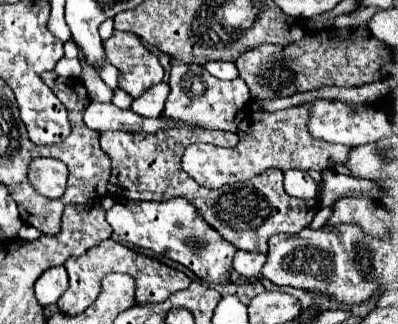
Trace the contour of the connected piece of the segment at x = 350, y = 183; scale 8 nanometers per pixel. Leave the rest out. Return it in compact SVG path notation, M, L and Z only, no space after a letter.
M324 170L324 194L320 196L320 206L328 206L334 204L334 200L342 198L348 190L356 190L356 192L368 192L374 188L380 188L378 184L374 184L374 180L364 180L364 178L350 178L344 176L340 172L334 170Z

